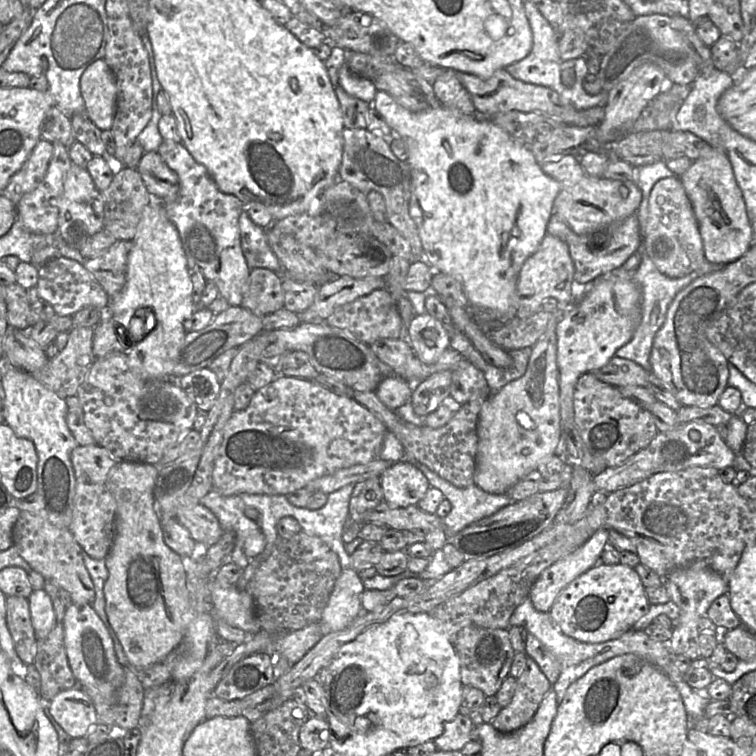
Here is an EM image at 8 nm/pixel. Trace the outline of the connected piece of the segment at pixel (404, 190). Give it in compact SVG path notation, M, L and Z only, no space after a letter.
M345 127L343 130L343 155L338 177L366 195L372 190L380 193L385 201L387 221L409 242L413 260L423 259L419 231L409 212L409 165L393 154L388 138L368 128Z

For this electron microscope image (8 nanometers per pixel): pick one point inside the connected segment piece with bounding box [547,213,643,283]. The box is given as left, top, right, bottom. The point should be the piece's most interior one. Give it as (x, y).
(595, 254)

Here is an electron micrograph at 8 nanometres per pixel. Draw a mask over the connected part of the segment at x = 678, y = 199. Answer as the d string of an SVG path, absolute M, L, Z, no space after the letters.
M679 176L660 179L652 188L644 244L657 269L670 278L684 277L707 261L692 204Z

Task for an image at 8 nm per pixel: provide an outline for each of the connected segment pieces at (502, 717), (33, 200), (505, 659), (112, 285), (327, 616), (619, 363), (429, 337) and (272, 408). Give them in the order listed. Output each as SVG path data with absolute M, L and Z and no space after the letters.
M529 656L516 680L516 688L509 704L491 721L491 725L501 733L512 733L525 726L552 688L537 663Z
M60 142L53 145L52 158L41 183L22 196L16 204L17 216L31 233L54 234L58 230L58 199L63 194L64 180L72 160L69 148Z
M469 625L457 633L454 646L460 660L460 675L463 686L477 688L485 696L495 695L504 679L509 676L515 655L508 629L490 629Z
M117 240L104 254L85 258L82 266L90 271L109 297L117 295L126 283L128 253L132 240Z
M347 568L342 570L319 622L323 636L347 628L363 612L361 595L364 590L364 582L355 569Z
M614 356L603 367L588 373L593 373L599 380L616 387L625 385L646 387L649 372L632 360Z
M427 312L415 316L409 325L408 342L414 354L424 363L435 363L450 346L447 329Z
M278 374L271 383L255 392L247 408L234 411L228 420L214 461L212 490L222 496L239 496L243 493L287 496L296 490L305 488L311 481L317 478L332 474L342 468L356 464L365 464L378 458L387 432L388 430L384 423L352 397L340 396L309 379Z

